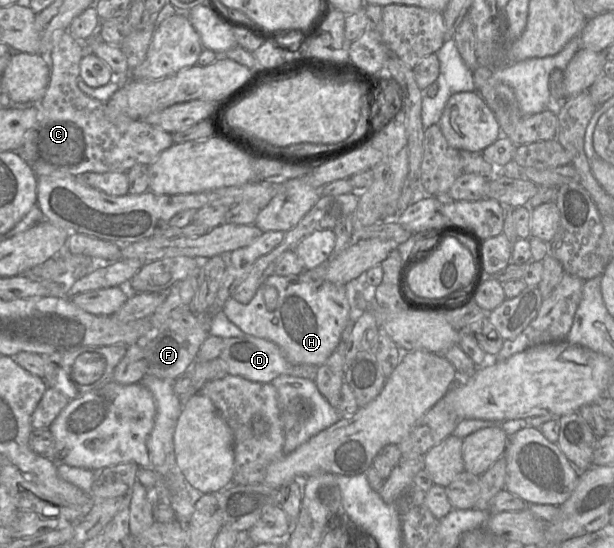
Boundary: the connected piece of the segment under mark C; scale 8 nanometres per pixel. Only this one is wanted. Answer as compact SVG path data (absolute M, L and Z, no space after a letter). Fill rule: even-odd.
M55 30L53 32L52 50L47 56L50 67L49 84L45 95L36 105L36 123L26 132L23 145L16 151L31 166L37 177L48 175L77 176L86 172L126 173L137 164L151 165L164 150L174 144L172 134L143 120L131 119L125 115L108 117L105 114L105 104L83 93L77 85L83 57L82 42L75 39L68 30Z

